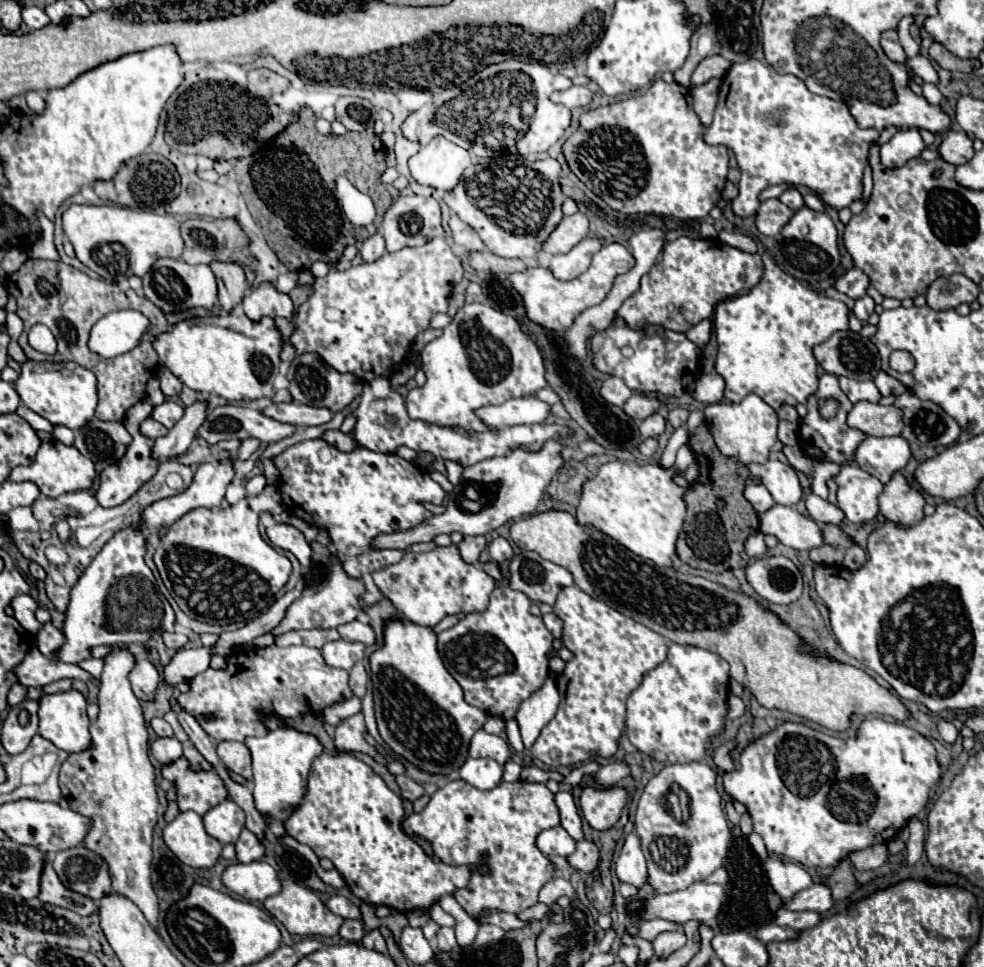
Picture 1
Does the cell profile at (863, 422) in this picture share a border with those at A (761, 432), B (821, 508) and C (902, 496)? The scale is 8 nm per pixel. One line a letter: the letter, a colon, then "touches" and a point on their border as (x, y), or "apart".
A: apart
B: apart
C: apart

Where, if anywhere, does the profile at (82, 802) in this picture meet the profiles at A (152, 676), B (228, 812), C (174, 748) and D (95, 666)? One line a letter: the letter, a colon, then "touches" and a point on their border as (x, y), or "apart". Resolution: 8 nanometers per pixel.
A: touches (129, 681)
B: apart
C: touches (148, 751)
D: touches (102, 669)

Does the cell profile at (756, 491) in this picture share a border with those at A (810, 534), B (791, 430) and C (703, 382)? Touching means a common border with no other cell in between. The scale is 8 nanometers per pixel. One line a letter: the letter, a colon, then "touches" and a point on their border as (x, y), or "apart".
A: touches (766, 510)
B: apart
C: apart

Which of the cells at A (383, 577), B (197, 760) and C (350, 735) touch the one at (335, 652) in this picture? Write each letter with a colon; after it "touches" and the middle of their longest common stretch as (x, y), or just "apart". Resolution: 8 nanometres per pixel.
A: apart
B: apart
C: apart

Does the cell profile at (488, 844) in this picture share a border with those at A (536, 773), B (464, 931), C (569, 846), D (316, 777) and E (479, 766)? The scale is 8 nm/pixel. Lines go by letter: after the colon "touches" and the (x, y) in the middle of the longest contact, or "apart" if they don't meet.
A: touches (533, 782)
B: touches (467, 913)
C: touches (537, 837)
D: touches (472, 874)
E: touches (475, 786)

